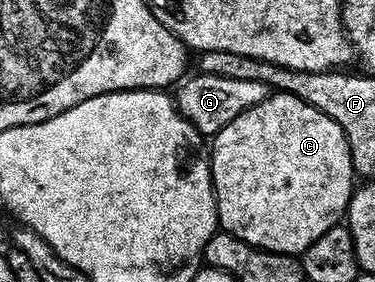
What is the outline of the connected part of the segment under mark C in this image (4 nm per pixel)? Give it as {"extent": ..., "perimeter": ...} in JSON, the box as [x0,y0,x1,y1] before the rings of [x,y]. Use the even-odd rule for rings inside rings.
{"extent":[208,92,356,255],"perimeter":[[[271,92],[270,96],[265,97],[260,103],[256,103],[256,107],[248,107],[248,111],[236,115],[236,119],[232,119],[232,123],[228,123],[221,131],[213,134],[208,152],[221,232],[230,233],[236,239],[240,239],[252,247],[267,249],[273,253],[301,255],[308,247],[312,247],[312,243],[316,243],[316,239],[320,239],[320,235],[324,235],[324,231],[328,231],[345,218],[346,209],[350,205],[350,197],[356,188],[356,174],[345,131],[332,119],[328,119],[328,115],[324,115],[324,111],[312,107],[304,99],[297,97],[295,93]]]}

